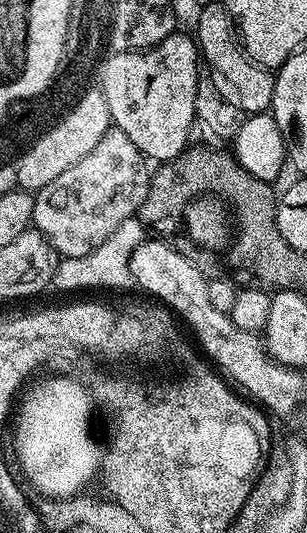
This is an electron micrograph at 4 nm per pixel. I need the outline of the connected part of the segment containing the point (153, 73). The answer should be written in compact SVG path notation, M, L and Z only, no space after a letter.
M176 33L165 37L151 51L150 55L123 55L111 63L109 78L107 78L107 93L111 102L113 121L116 128L141 149L151 161L166 161L177 158L182 151L188 150L187 138L191 135L191 126L196 126L195 98L197 89L201 86L199 79L199 67L201 68L201 56L199 44L190 34Z

